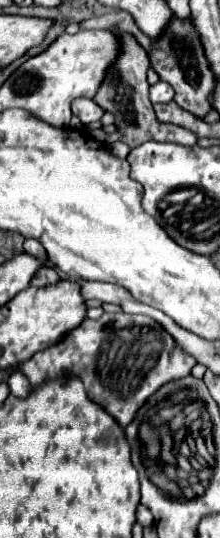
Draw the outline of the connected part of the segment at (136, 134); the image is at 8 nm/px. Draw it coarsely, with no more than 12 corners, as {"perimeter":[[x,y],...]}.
{"perimeter":[[123,32],[125,52],[95,100],[115,116],[117,138],[193,146],[197,136],[155,118],[149,56]]}

